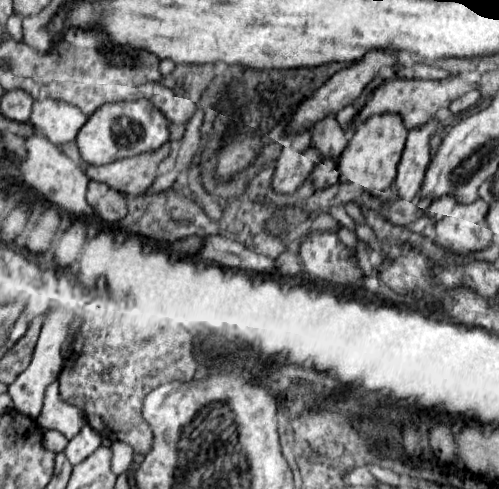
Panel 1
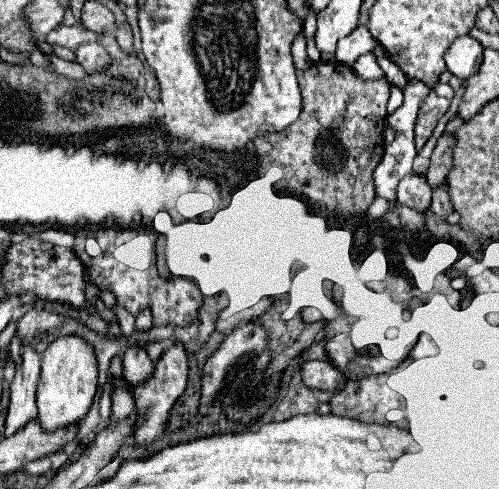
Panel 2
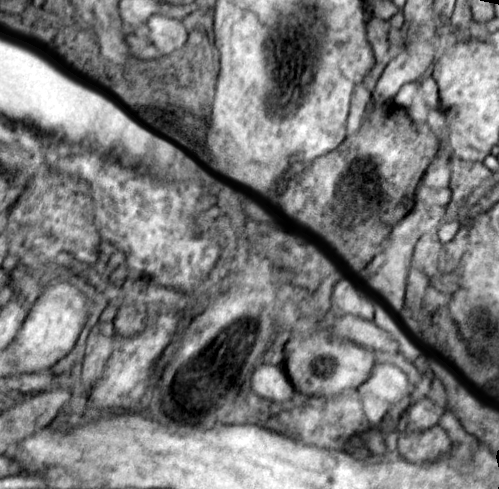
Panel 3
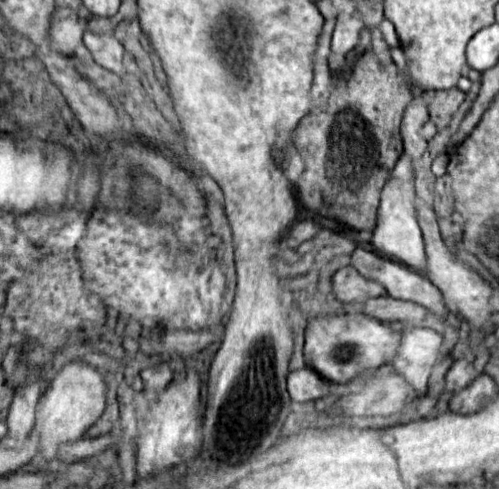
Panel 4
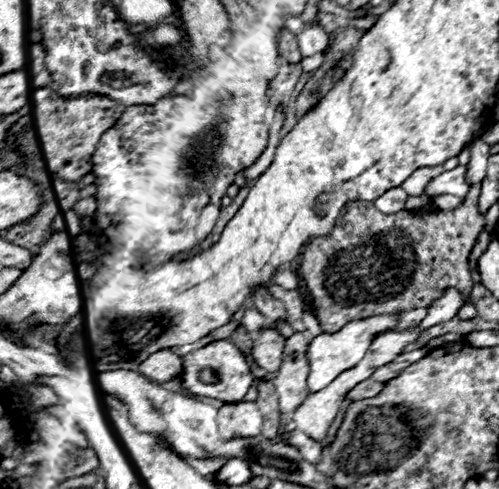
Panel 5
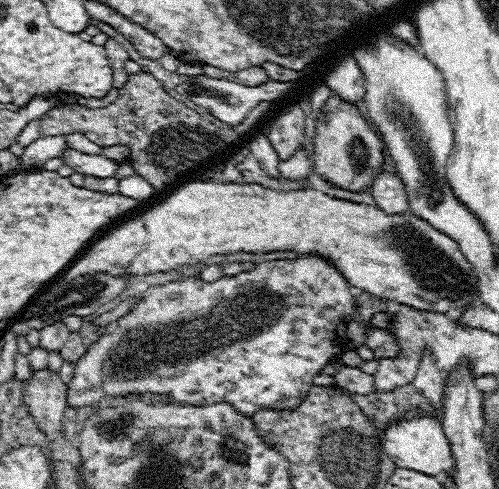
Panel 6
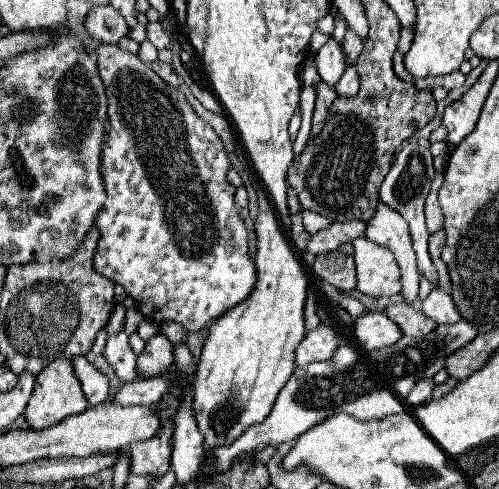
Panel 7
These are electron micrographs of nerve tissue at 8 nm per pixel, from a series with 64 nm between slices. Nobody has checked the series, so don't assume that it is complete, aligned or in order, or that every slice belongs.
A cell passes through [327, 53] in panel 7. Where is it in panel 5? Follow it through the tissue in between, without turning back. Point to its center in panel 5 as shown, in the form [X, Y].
[456, 183]

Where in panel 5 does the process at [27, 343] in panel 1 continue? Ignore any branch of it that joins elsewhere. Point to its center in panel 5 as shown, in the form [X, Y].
[488, 308]

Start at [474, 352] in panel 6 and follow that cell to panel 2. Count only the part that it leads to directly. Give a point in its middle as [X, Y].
[155, 399]

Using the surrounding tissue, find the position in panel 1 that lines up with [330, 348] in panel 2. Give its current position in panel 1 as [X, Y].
[167, 137]

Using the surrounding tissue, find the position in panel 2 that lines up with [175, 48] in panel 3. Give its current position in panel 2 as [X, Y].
[112, 74]

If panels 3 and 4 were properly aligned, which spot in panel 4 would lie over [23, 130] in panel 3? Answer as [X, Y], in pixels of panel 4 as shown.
[0, 222]

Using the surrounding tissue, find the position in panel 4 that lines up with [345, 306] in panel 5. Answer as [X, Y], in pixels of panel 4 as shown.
[360, 202]

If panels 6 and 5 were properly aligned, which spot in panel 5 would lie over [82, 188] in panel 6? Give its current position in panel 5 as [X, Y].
[421, 164]

